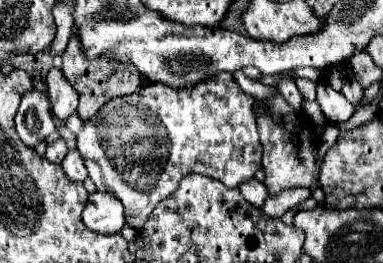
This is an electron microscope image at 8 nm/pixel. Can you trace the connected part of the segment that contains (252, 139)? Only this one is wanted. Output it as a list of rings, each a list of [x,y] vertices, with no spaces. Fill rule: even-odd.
[[[217,73],[193,87],[181,89],[173,89],[163,83],[151,83],[137,93],[111,101],[143,101],[145,107],[137,109],[137,115],[131,115],[129,119],[119,117],[121,123],[113,123],[99,113],[93,115],[85,121],[83,129],[77,135],[77,151],[81,153],[89,179],[95,183],[97,191],[113,193],[123,203],[127,225],[135,231],[143,229],[151,211],[157,207],[159,201],[163,201],[177,189],[177,183],[183,175],[201,173],[221,181],[229,189],[237,189],[239,185],[253,179],[255,173],[261,169],[263,145],[259,141],[259,129],[253,111],[255,97],[243,93],[231,73]],[[123,135],[131,135],[127,143],[123,141]]]

